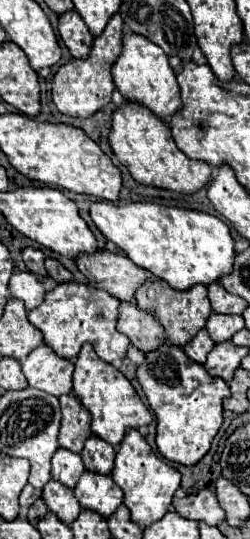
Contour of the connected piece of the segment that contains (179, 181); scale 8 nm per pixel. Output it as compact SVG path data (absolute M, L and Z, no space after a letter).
M124 101L122 107L116 107L112 113L112 127L110 127L110 135L108 135L110 147L114 151L114 155L118 157L118 161L130 171L130 175L144 185L156 185L156 187L164 187L164 189L172 189L172 191L180 191L180 193L194 193L198 189L202 189L210 177L212 177L212 167L206 161L198 161L198 159L190 159L186 157L176 143L170 137L170 127L166 125L166 121L158 119L146 105L142 103L132 103L132 101Z

